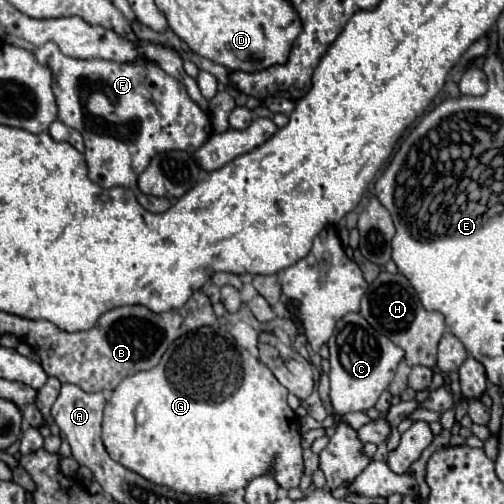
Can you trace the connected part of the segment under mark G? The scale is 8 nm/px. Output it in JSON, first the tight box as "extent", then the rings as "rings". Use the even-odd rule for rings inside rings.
{"extent":[103,326,303,496],"rings":[[[207,326],[197,330],[197,332],[193,332],[193,334],[177,338],[169,346],[169,350],[163,354],[161,362],[155,368],[131,374],[131,376],[121,380],[121,384],[113,390],[113,398],[105,406],[105,414],[103,414],[103,444],[105,444],[107,452],[109,452],[109,456],[115,462],[123,464],[125,468],[133,470],[135,474],[141,474],[143,478],[147,478],[153,484],[169,486],[171,490],[177,490],[177,492],[183,492],[183,494],[203,494],[203,492],[209,494],[209,496],[227,494],[231,490],[245,488],[255,476],[265,474],[267,468],[271,468],[271,466],[275,468],[277,484],[281,488],[285,488],[285,490],[297,488],[299,480],[303,476],[299,418],[287,404],[287,388],[279,384],[279,380],[273,376],[273,372],[265,364],[261,364],[257,358],[253,358],[245,348],[239,348],[229,332],[215,332],[213,328],[207,328]]]}

